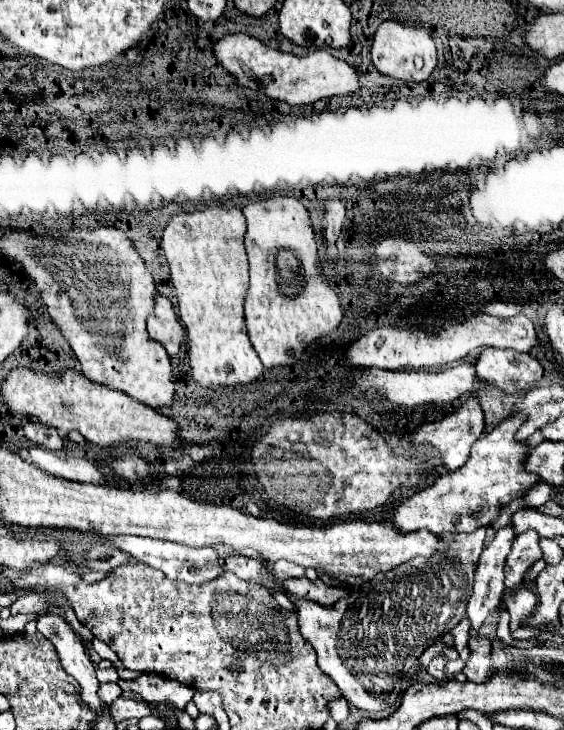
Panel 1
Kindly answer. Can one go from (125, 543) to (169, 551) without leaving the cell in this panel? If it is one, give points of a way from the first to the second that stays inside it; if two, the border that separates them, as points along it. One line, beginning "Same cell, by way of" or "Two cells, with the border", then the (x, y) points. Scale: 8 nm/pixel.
Same cell, by way of (147, 546)

